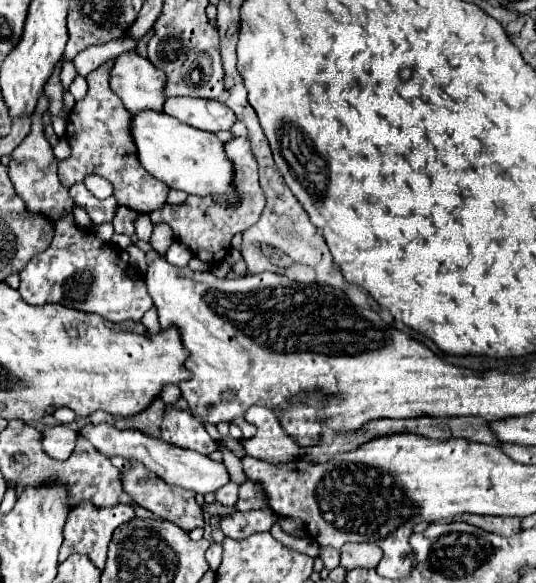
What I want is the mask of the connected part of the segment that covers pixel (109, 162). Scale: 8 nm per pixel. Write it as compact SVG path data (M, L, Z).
M115 59L105 61L99 69L87 75L89 91L85 99L77 101L67 119L67 141L71 145L71 157L58 163L59 181L63 187L83 183L91 173L105 177L113 185L113 195L119 205L129 207L137 213L151 213L167 203L169 187L149 175L139 163L135 143L131 143L131 113L123 107L121 99L111 91L109 77Z

